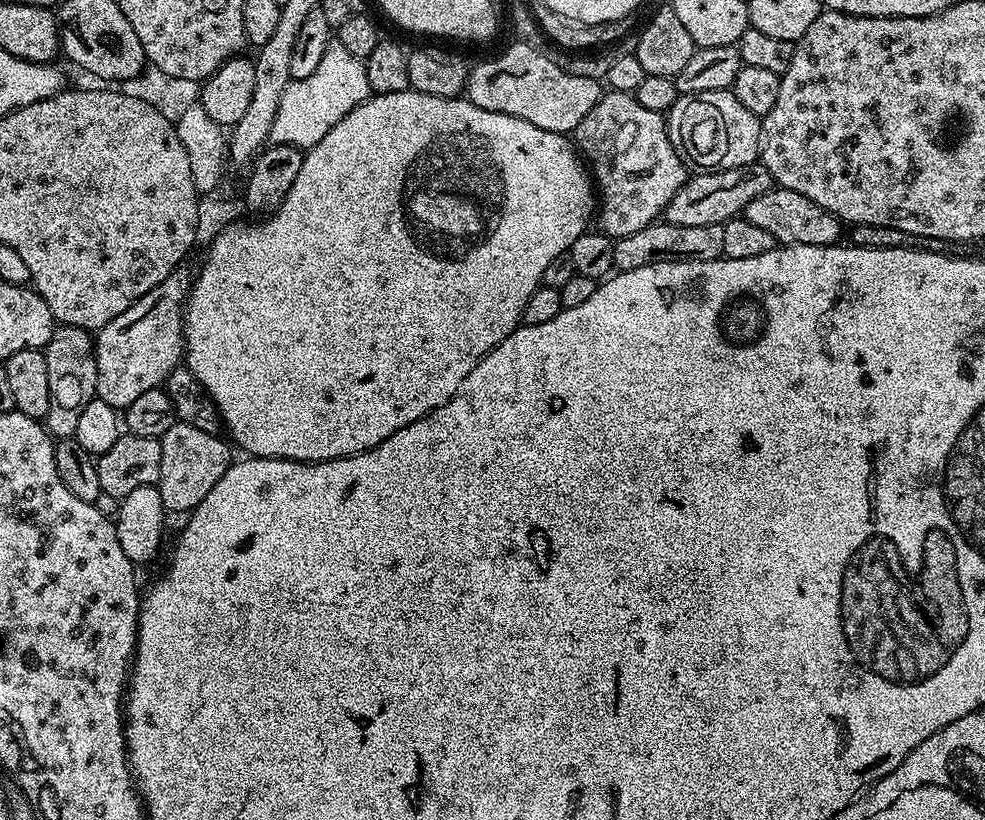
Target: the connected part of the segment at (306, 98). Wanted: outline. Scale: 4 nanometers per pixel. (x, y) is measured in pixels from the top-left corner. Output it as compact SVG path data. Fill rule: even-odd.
M339 42L328 44L314 74L301 80L292 79L286 86L282 102L278 102L278 114L274 114L274 126L270 126L268 144L289 144L301 150L314 147L354 110L354 106L367 100L371 92L364 61L350 54Z

